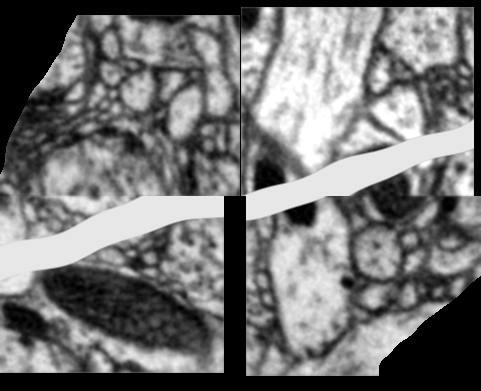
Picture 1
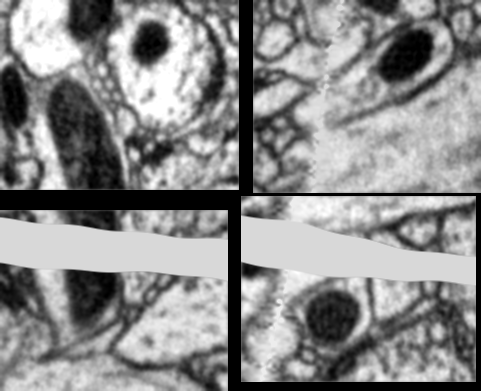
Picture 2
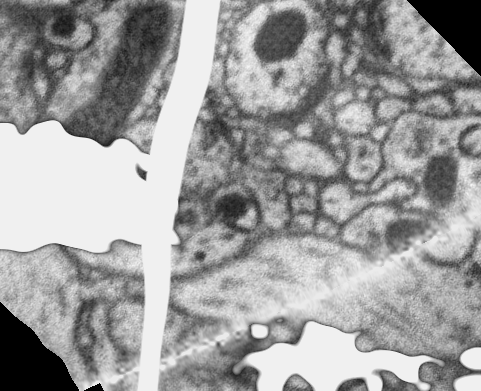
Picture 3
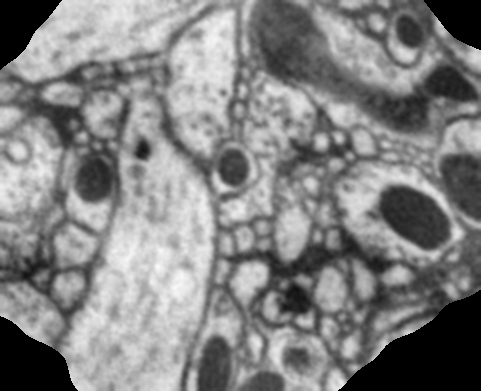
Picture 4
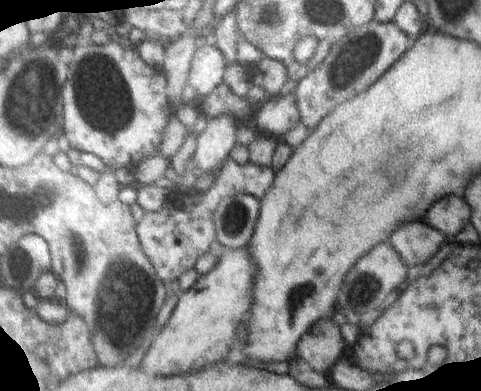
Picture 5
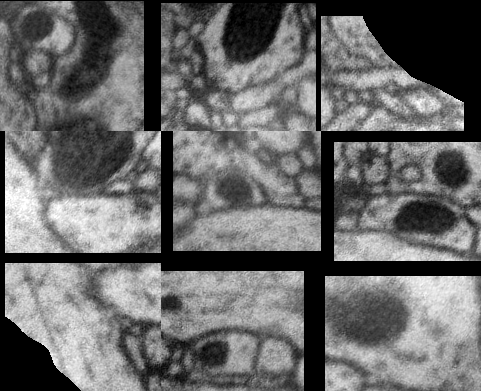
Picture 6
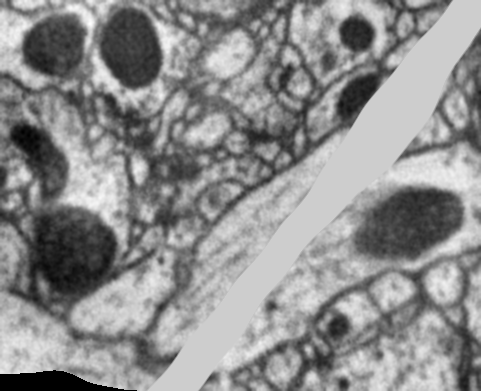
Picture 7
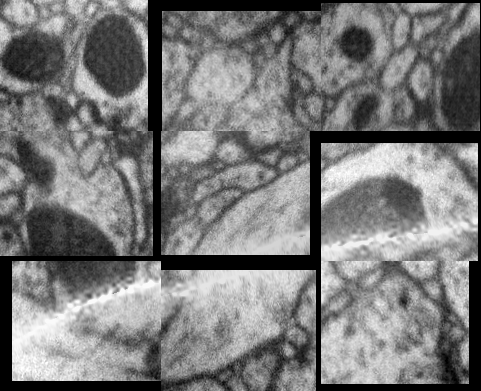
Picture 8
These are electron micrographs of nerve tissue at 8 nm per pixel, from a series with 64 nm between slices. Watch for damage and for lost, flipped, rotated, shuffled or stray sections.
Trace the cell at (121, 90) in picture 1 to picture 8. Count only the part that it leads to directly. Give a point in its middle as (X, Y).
(225, 74)

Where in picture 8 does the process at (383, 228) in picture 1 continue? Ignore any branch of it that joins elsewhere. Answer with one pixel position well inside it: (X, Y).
(259, 373)

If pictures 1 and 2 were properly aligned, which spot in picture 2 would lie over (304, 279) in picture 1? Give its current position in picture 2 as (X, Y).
(189, 312)

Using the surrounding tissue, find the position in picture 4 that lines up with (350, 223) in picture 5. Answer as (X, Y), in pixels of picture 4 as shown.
(140, 231)

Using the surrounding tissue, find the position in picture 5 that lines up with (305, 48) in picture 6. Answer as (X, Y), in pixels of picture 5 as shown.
(158, 66)

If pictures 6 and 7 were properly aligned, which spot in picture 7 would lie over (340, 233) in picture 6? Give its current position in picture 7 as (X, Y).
(302, 161)

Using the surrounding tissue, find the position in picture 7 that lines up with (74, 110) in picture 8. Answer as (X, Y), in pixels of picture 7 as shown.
(91, 104)

